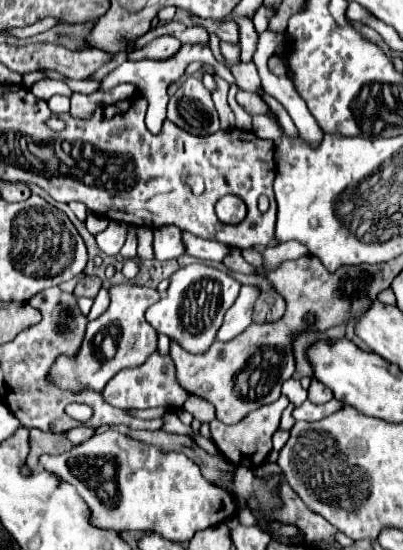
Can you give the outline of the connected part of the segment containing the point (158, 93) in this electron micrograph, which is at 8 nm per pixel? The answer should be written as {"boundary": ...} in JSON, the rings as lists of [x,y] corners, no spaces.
{"boundary":[[[195,43],[195,45],[183,45],[181,51],[177,55],[173,55],[171,59],[165,59],[165,61],[125,61],[123,65],[119,65],[115,71],[111,71],[107,77],[103,77],[103,85],[101,85],[101,91],[107,91],[119,83],[133,83],[139,91],[143,91],[143,97],[147,99],[149,103],[149,109],[147,109],[147,129],[151,133],[161,133],[161,127],[163,127],[163,121],[165,121],[165,113],[167,113],[167,101],[169,101],[169,95],[167,95],[167,87],[173,83],[173,81],[179,81],[185,67],[191,63],[191,61],[201,61],[201,63],[215,63],[215,57],[211,53],[211,47],[209,45],[201,45],[201,43]]]}

